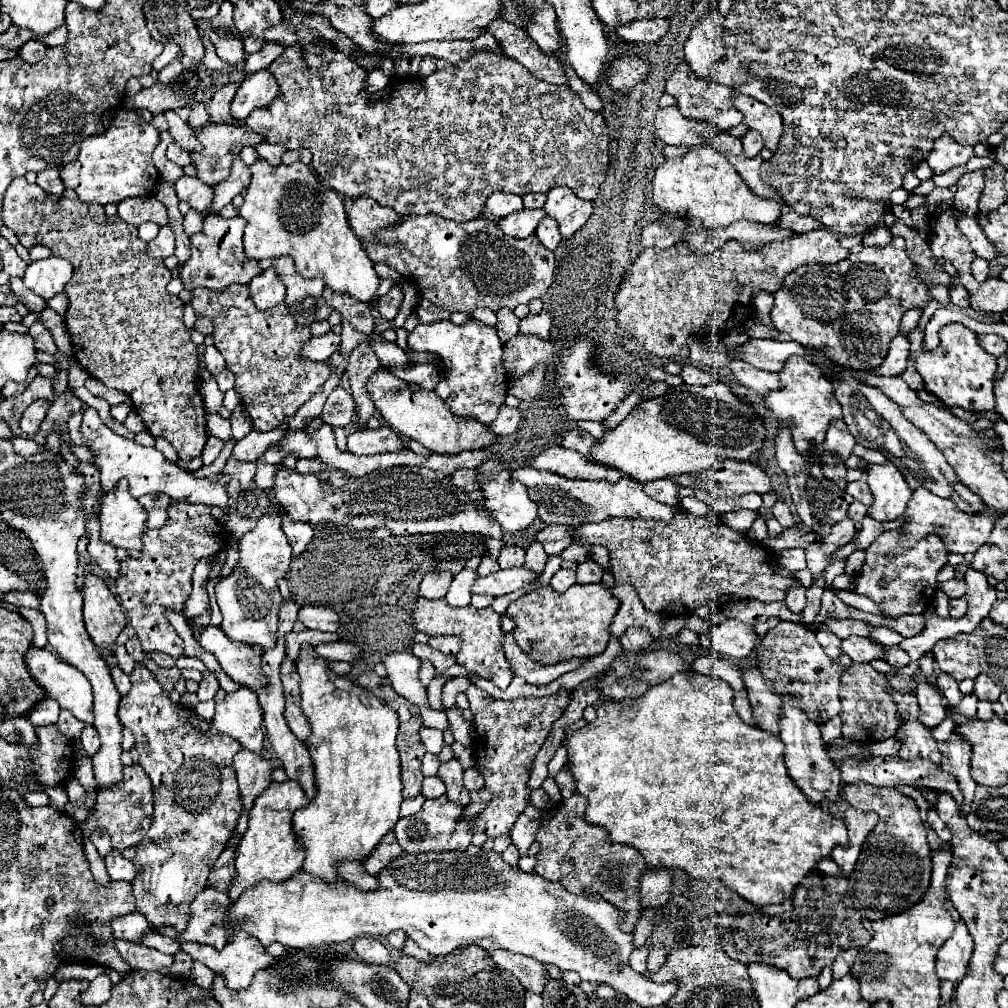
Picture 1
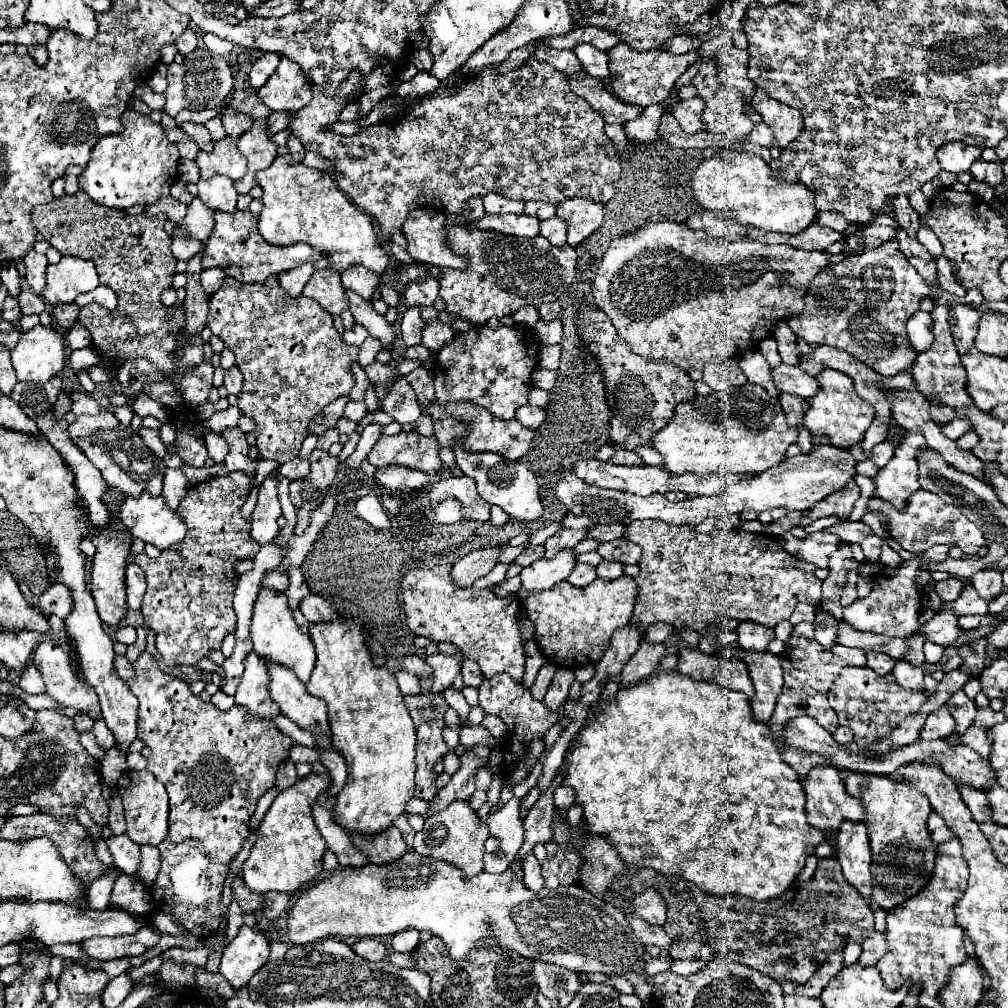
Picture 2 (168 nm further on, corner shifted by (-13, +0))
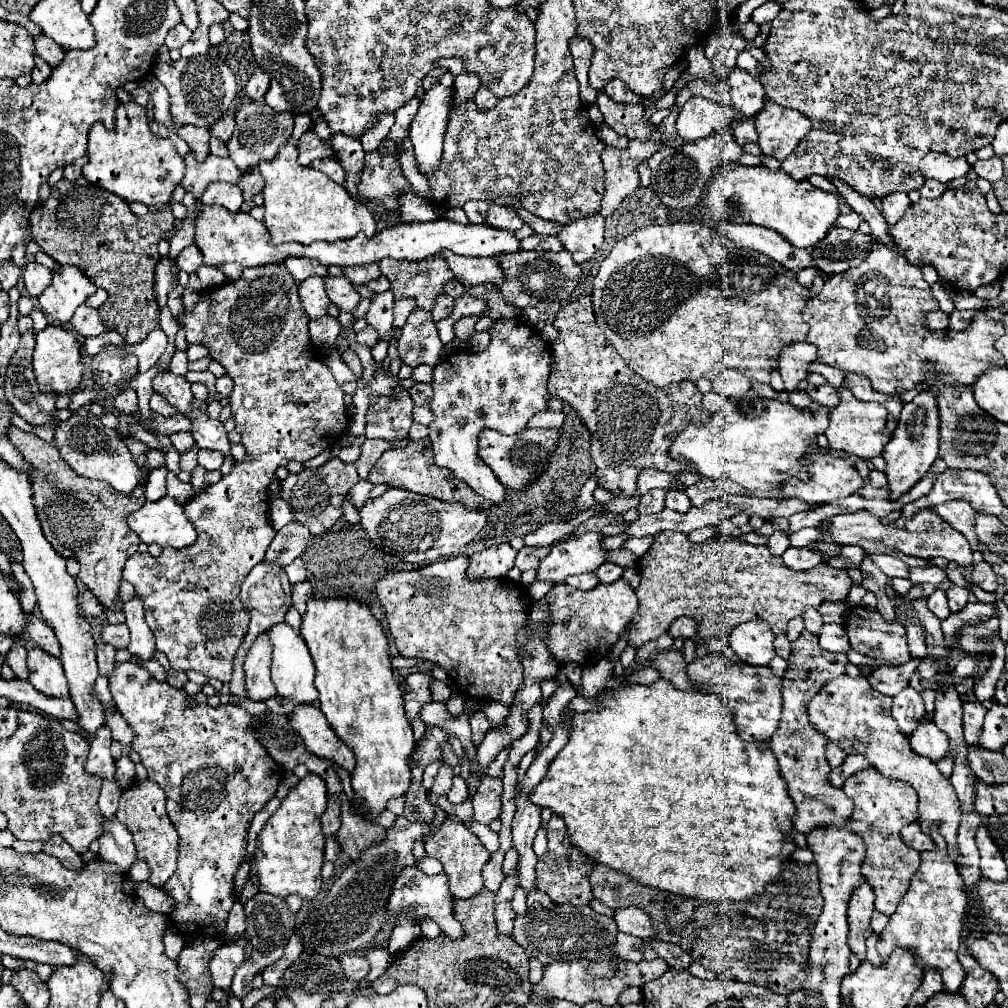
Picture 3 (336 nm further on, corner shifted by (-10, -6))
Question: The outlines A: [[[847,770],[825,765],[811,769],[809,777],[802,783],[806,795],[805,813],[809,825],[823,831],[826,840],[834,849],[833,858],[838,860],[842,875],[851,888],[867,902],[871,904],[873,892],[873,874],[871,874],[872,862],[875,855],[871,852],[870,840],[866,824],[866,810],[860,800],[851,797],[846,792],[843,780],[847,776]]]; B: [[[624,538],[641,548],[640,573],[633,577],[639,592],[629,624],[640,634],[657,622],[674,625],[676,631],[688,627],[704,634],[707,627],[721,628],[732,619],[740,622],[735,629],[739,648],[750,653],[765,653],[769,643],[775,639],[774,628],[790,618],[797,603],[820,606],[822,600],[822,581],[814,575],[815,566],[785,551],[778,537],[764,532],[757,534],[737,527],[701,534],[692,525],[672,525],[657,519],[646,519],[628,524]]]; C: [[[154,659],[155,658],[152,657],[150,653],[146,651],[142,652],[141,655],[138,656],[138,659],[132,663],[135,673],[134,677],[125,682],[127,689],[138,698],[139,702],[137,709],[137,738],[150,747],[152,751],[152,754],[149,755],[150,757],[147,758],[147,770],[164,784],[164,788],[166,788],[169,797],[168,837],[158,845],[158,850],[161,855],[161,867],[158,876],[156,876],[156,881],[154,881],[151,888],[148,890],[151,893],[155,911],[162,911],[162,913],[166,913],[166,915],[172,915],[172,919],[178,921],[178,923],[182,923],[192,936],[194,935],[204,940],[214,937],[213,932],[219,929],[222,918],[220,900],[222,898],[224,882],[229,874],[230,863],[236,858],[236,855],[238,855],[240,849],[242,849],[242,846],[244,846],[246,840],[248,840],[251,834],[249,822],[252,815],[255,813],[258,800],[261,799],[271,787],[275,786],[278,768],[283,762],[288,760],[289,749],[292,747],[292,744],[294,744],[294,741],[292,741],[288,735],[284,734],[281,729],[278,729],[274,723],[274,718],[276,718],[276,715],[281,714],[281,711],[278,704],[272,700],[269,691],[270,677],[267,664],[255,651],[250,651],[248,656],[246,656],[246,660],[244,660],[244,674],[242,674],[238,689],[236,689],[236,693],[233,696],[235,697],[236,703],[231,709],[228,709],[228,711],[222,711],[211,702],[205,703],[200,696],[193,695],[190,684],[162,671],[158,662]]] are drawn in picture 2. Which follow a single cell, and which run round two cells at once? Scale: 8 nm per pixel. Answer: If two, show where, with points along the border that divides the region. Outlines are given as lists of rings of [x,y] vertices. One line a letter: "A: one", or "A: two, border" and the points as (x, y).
A: two, border (863, 823), (844, 822), (840, 826), (836, 834), (836, 858)
B: two, border (740, 622), (748, 619), (754, 620), (773, 628)
C: two, border (236, 703), (244, 706), (255, 716), (269, 719), (273, 722)

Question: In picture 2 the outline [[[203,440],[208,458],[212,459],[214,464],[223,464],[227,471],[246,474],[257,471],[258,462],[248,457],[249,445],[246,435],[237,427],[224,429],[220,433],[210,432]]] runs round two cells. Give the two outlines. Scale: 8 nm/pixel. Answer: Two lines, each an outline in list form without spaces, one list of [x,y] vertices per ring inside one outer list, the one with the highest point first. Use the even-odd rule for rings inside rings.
[[[237,427],[224,429],[224,431],[220,431],[219,435],[224,437],[229,446],[228,455],[223,461],[225,469],[246,474],[255,473],[258,462],[252,461],[248,457],[249,445],[246,435]]]
[[[210,432],[206,437],[203,437],[203,440],[206,445],[208,458],[212,459],[214,464],[223,464],[229,450],[224,437],[221,437],[218,432]]]

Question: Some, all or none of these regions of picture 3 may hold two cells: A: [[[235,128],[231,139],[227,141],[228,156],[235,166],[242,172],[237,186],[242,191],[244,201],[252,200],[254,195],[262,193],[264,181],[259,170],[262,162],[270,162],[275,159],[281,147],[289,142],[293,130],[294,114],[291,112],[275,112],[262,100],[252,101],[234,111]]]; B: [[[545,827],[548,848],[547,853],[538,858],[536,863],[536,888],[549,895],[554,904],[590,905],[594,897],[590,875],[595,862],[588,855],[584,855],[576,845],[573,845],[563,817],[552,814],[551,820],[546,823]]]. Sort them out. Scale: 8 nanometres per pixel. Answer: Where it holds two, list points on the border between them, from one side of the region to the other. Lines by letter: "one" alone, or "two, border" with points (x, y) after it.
A: one
B: one

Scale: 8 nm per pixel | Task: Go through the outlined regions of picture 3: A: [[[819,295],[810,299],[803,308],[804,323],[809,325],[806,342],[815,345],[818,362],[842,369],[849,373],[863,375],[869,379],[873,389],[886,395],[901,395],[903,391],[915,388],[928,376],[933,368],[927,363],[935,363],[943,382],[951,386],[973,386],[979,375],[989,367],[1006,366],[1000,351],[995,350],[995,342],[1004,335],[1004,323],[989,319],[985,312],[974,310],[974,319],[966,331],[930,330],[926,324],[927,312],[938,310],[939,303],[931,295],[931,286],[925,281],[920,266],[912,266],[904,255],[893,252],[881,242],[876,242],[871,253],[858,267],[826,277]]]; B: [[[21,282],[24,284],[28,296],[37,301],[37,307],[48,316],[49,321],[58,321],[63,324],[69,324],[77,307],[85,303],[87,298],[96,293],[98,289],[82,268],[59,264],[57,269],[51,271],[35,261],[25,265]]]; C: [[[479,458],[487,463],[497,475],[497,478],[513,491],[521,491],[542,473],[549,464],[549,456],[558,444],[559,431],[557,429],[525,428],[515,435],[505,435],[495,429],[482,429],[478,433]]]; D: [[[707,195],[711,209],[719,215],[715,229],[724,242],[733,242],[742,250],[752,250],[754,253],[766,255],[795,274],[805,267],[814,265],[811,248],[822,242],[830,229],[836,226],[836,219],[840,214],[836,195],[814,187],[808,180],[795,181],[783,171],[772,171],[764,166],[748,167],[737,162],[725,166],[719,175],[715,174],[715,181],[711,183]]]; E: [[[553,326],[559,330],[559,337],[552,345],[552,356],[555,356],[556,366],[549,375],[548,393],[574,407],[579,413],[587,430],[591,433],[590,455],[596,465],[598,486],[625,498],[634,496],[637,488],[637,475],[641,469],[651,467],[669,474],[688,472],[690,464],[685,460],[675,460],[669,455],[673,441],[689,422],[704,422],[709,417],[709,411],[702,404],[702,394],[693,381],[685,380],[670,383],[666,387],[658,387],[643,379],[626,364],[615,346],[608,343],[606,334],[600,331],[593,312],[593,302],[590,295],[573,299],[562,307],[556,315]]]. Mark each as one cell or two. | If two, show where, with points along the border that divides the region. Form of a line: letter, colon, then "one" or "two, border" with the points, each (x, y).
A: one
B: two, border (52, 271), (50, 281), (36, 300)
C: one
D: two, border (717, 221), (749, 222), (767, 226), (779, 232), (795, 246), (810, 249)
E: one

